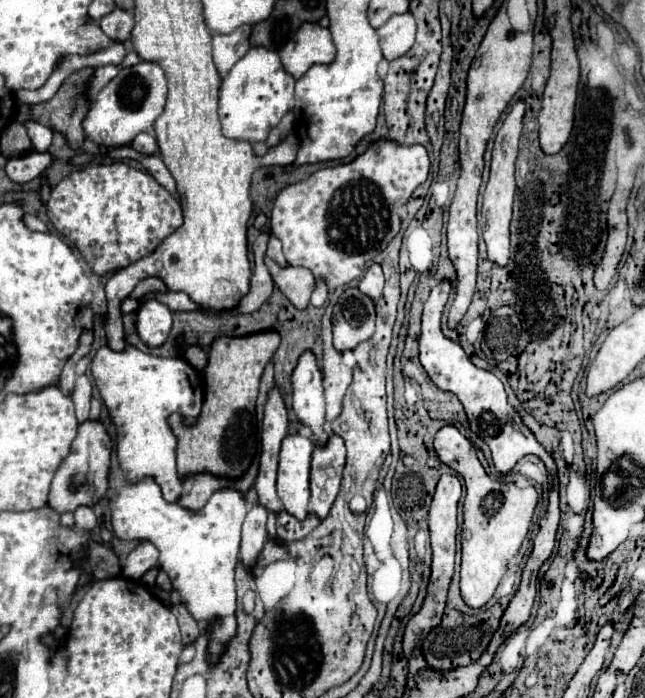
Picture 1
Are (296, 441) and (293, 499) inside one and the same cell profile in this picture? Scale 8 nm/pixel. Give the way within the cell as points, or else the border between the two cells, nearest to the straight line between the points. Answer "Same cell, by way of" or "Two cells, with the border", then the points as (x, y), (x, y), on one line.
Same cell, by way of (299, 458), (292, 482)

